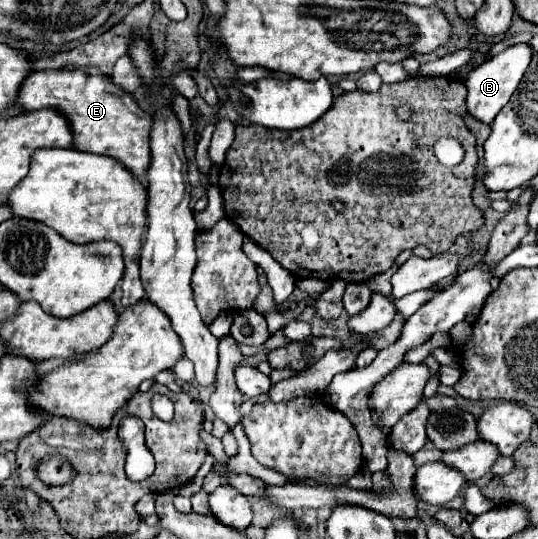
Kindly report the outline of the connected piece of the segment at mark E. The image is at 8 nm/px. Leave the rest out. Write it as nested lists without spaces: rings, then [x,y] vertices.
[[[95,67],[81,69],[33,69],[25,83],[21,83],[21,95],[17,95],[17,105],[23,111],[35,109],[55,109],[59,111],[71,127],[73,149],[85,153],[97,153],[117,159],[127,171],[137,179],[145,179],[151,149],[149,131],[153,125],[153,115],[143,113],[131,95],[117,89],[109,77],[97,73]]]

